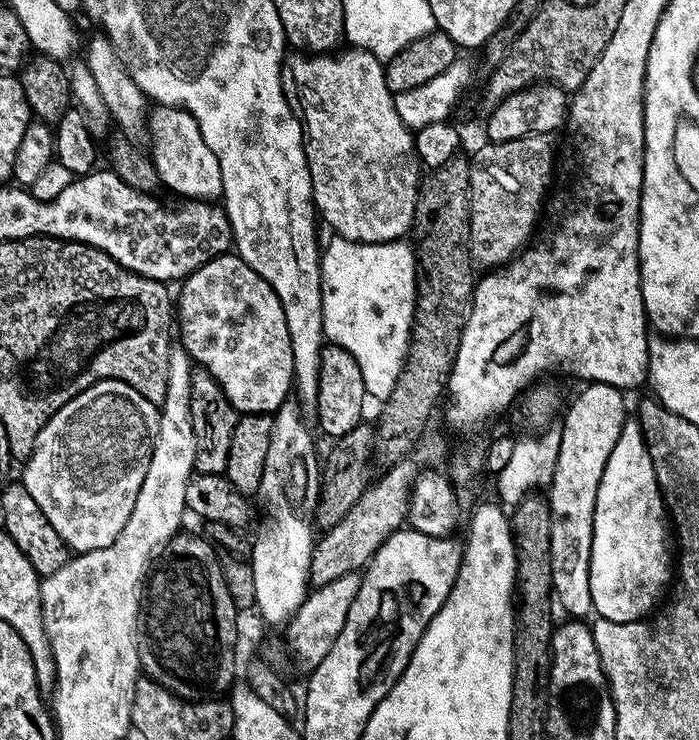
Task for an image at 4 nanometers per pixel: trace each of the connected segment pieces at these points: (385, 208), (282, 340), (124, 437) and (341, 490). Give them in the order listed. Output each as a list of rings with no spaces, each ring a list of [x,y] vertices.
[[[349,47],[348,52],[345,50],[337,51],[335,54],[292,54],[289,55],[284,61],[284,67],[282,69],[282,75],[284,78],[284,96],[288,100],[288,105],[292,107],[293,112],[300,117],[300,123],[304,129],[304,153],[308,159],[308,169],[310,170],[310,182],[312,183],[312,203],[316,206],[319,219],[324,220],[333,229],[331,230],[335,235],[346,238],[347,240],[353,240],[359,244],[388,244],[391,240],[399,240],[407,237],[412,230],[412,219],[414,218],[414,206],[416,205],[416,192],[420,189],[420,181],[422,179],[422,165],[419,158],[416,156],[416,142],[414,139],[413,129],[406,127],[402,122],[402,118],[398,118],[398,110],[396,109],[396,102],[394,99],[394,93],[386,86],[386,78],[384,77],[384,64],[374,54],[364,51],[363,48]]]
[[[225,254],[206,261],[201,268],[184,277],[179,288],[178,340],[188,353],[188,359],[206,369],[216,379],[228,401],[236,407],[237,413],[279,412],[289,399],[288,391],[294,388],[294,358],[290,330],[286,330],[286,314],[282,314],[282,302],[278,294],[274,294],[270,282],[250,270],[242,257]]]
[[[99,380],[66,402],[44,423],[34,450],[23,465],[22,483],[73,553],[102,550],[120,537],[134,510],[138,490],[142,490],[142,478],[150,470],[159,425],[159,407],[121,380]]]
[[[362,422],[350,434],[339,437],[324,460],[324,486],[320,492],[320,505],[314,508],[314,524],[320,530],[327,530],[338,525],[349,514],[363,492],[369,488],[373,479],[374,453],[376,451],[376,434],[371,423]]]

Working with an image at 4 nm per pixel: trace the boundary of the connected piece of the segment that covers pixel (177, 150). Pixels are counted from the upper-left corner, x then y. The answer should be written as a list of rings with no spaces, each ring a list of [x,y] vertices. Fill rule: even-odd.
[[[153,107],[146,121],[146,136],[152,139],[150,159],[165,189],[168,187],[170,191],[177,192],[177,197],[189,200],[216,202],[223,197],[218,158],[214,158],[214,150],[206,146],[206,138],[202,138],[198,122],[185,108]]]

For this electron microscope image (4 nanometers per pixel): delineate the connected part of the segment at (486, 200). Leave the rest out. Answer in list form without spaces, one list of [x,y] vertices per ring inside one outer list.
[[[534,134],[526,138],[514,138],[514,142],[484,142],[476,153],[471,153],[468,162],[468,249],[477,269],[495,270],[507,264],[533,239],[537,231],[536,219],[540,211],[546,208],[549,199],[552,139],[551,135]]]

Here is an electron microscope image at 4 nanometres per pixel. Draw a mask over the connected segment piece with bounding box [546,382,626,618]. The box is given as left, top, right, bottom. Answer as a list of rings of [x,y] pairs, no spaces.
[[[585,383],[563,413],[560,449],[554,478],[546,492],[552,511],[550,522],[550,554],[552,555],[552,591],[555,599],[572,618],[588,618],[594,609],[590,598],[590,554],[594,538],[594,506],[606,458],[622,434],[626,419],[621,389],[609,384]]]

